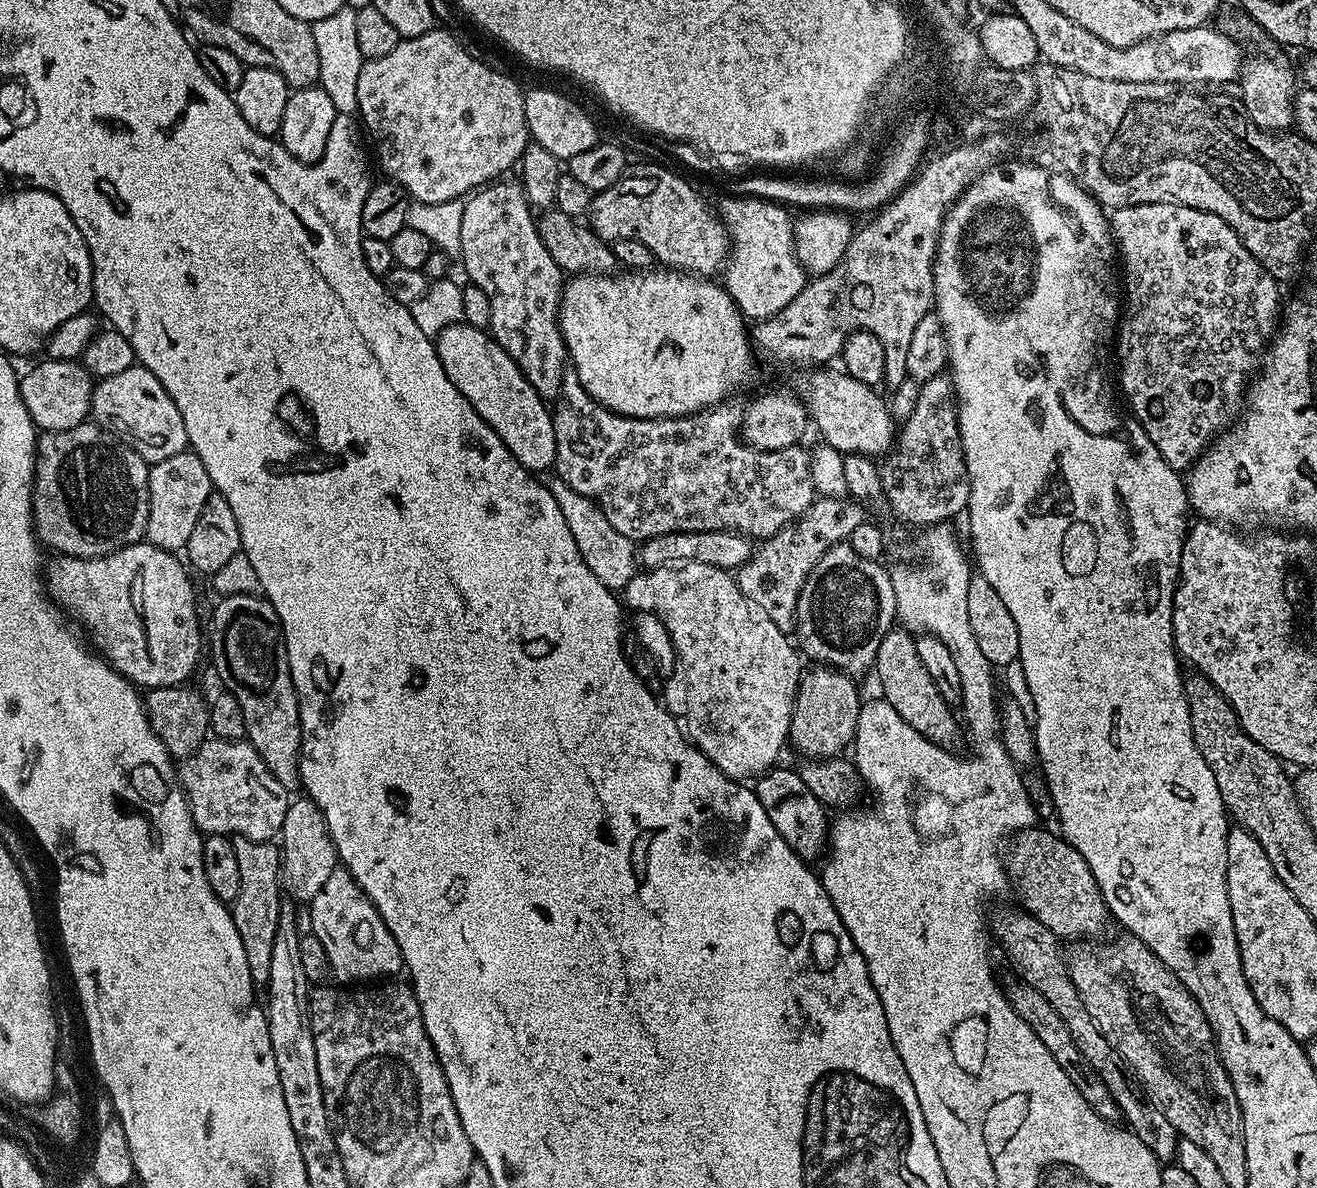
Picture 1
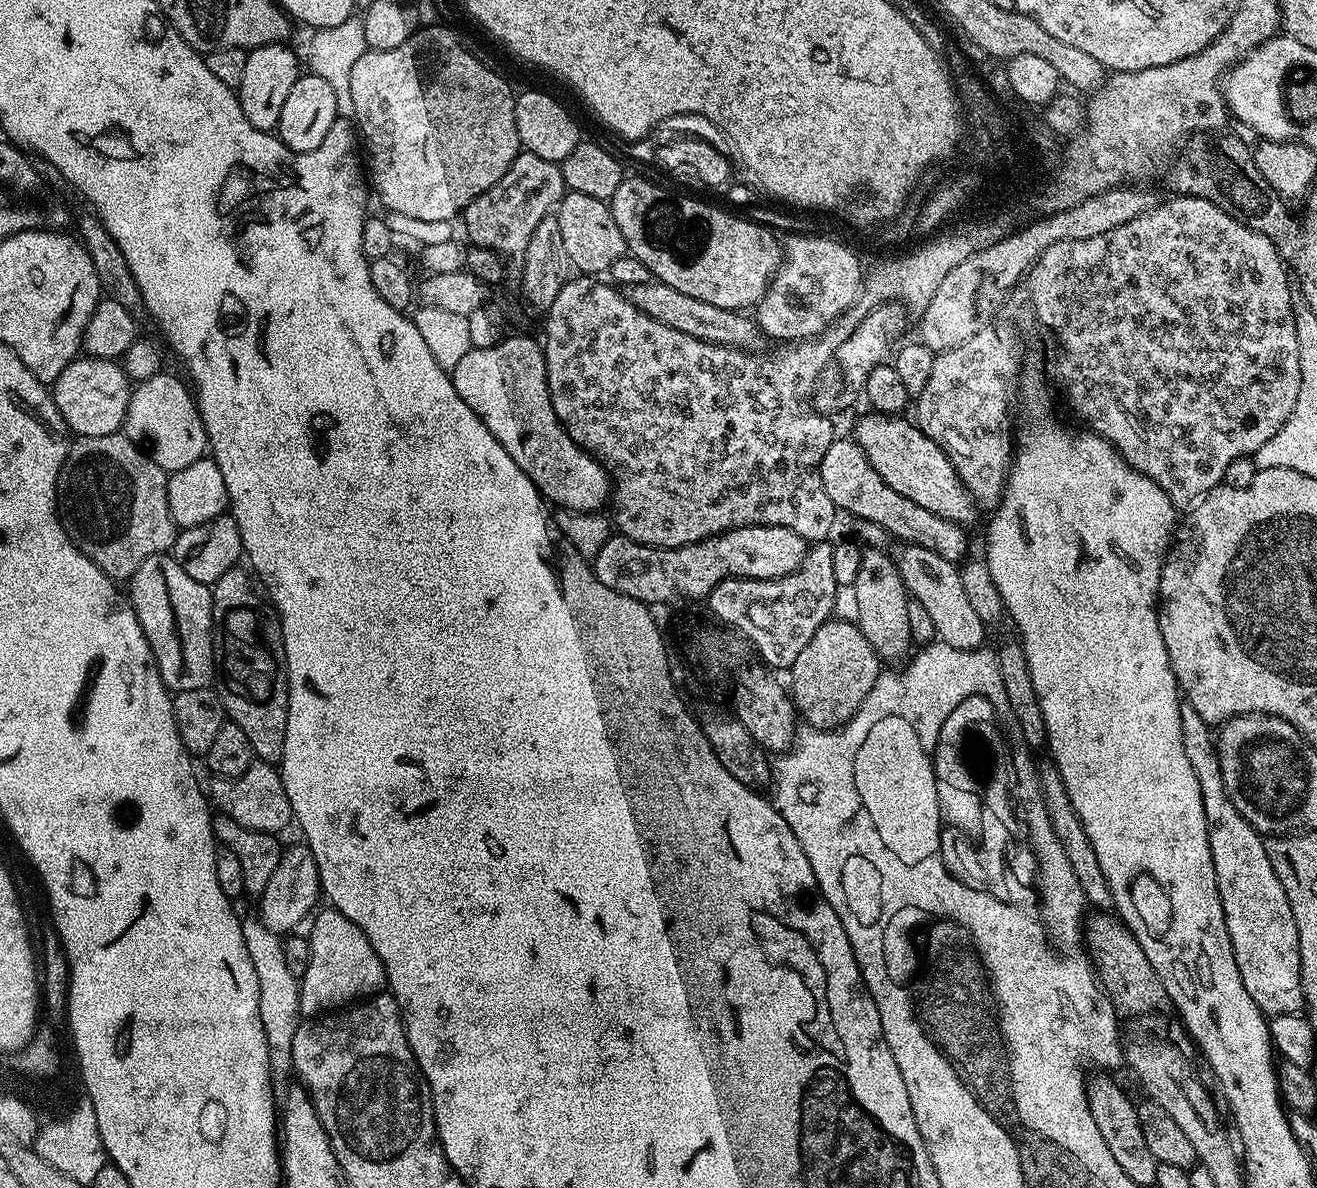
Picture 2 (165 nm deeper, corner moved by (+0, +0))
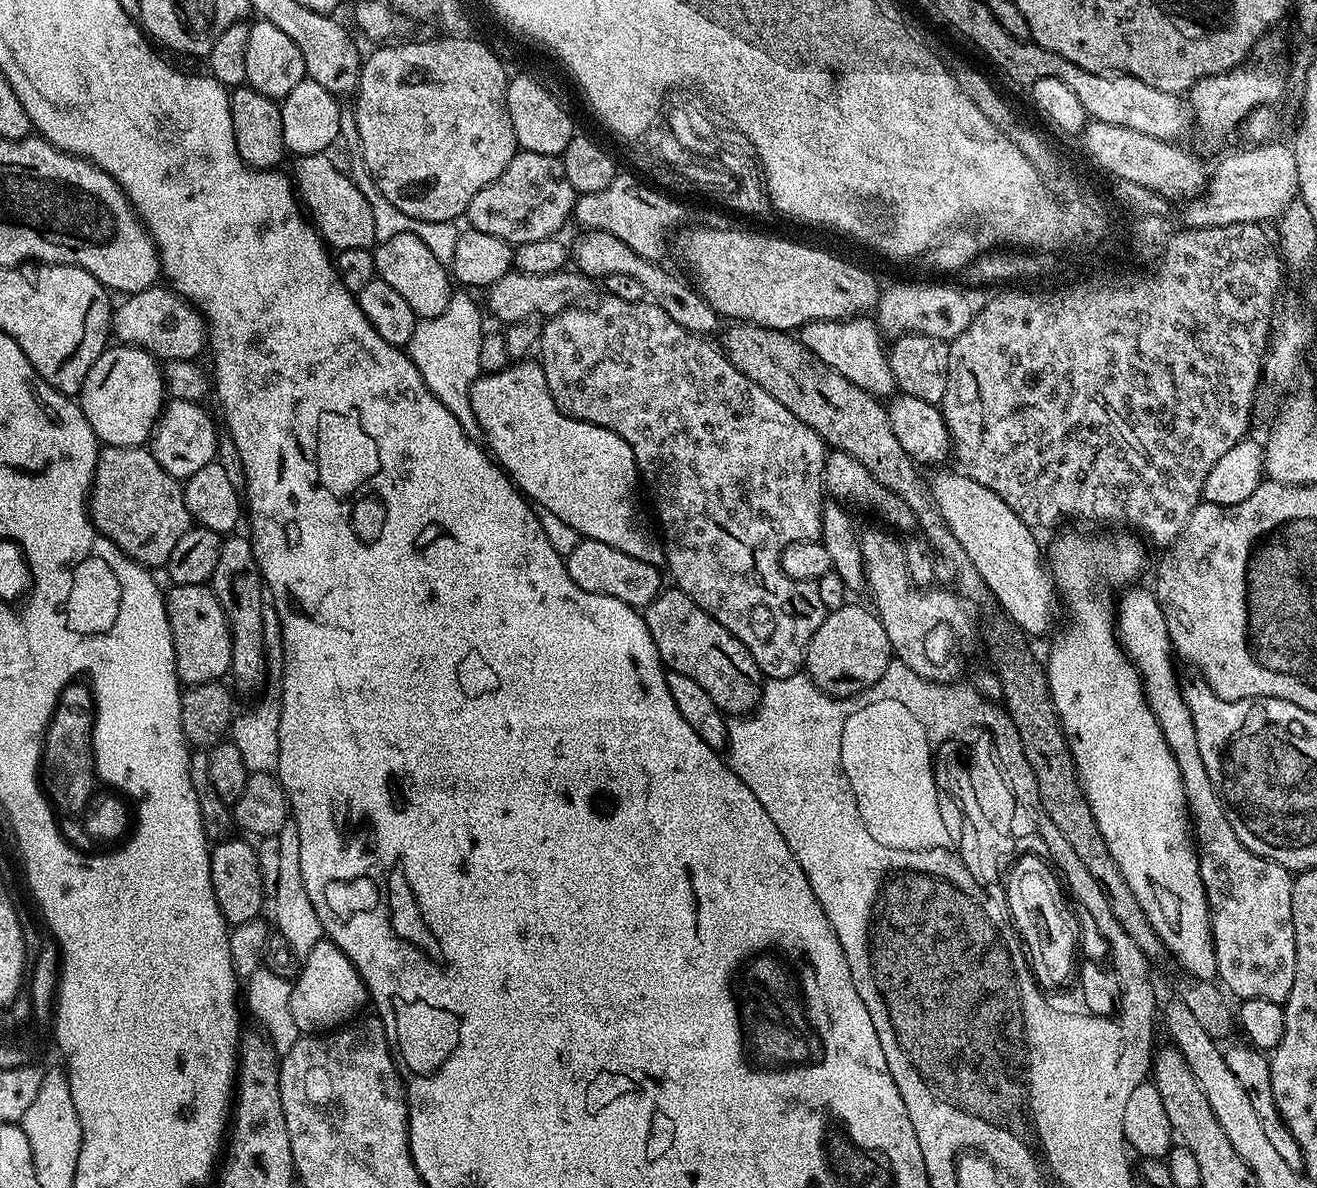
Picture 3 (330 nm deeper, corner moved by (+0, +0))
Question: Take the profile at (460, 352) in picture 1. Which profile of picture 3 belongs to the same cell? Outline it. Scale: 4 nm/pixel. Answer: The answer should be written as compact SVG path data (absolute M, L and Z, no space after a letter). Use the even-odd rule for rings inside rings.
M525 358L509 363L500 372L485 372L472 381L472 389L468 393L477 429L481 433L484 431L483 443L487 451L529 501L548 507L555 517L573 527L580 538L606 542L606 546L614 546L622 550L622 554L630 554L630 558L638 558L647 564L660 566L665 563L661 537L655 531L652 533L647 522L640 520L636 513L638 473L634 450L630 450L628 443L614 430L603 428L601 424L576 420L560 411L548 393L540 363Z

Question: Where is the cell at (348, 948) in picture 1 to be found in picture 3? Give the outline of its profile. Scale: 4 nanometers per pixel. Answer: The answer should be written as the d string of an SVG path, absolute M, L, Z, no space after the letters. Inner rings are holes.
M323 938L303 957L300 975L292 981L290 994L290 1011L294 1013L294 1023L301 1034L324 1034L329 1030L339 1029L353 1019L352 1011L369 1003L368 987L358 974L354 962L346 958L344 951L334 941Z

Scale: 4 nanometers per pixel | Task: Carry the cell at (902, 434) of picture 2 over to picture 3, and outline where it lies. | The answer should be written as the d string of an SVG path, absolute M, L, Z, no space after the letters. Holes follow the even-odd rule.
M963 471L960 472L940 472L930 480L932 496L936 499L946 526L954 530L954 538L962 542L966 554L970 554L970 562L978 566L978 572L987 582L993 599L1002 604L1007 619L1029 637L1046 635L1056 620L1058 589L1052 581L1052 573L1047 563L1042 559L1042 544L1040 548L1039 542L1036 541L1037 533L1029 528L1026 522L1022 522L1022 518L1018 518L1018 514L1014 514L1014 510L1010 510L1010 506L1006 506L1006 502L1002 502L998 494L994 494L994 490L982 486L982 482Z

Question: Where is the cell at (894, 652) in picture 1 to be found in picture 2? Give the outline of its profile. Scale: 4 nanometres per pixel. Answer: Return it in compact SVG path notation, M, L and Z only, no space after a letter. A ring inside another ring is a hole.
M865 547L862 551L862 570L858 570L858 578L852 584L850 595L856 599L854 623L860 627L862 634L866 634L866 642L874 646L881 661L903 661L909 655L908 644L911 645L913 639L908 615L910 595L900 577L897 561L880 548Z

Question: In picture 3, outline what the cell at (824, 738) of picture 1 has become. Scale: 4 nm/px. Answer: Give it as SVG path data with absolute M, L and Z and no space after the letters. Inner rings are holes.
M849 602L838 610L825 615L822 626L814 630L808 648L804 652L806 675L827 696L856 696L862 690L874 686L882 674L894 663L894 653L886 630L871 607Z

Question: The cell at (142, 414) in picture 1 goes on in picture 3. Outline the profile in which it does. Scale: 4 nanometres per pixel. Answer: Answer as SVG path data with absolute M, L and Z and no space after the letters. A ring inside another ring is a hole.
M169 399L165 403L160 419L156 421L150 437L150 451L152 456L178 481L185 481L188 477L198 474L202 466L213 463L216 459L216 441L218 428L216 424L203 412L201 405L194 401Z

